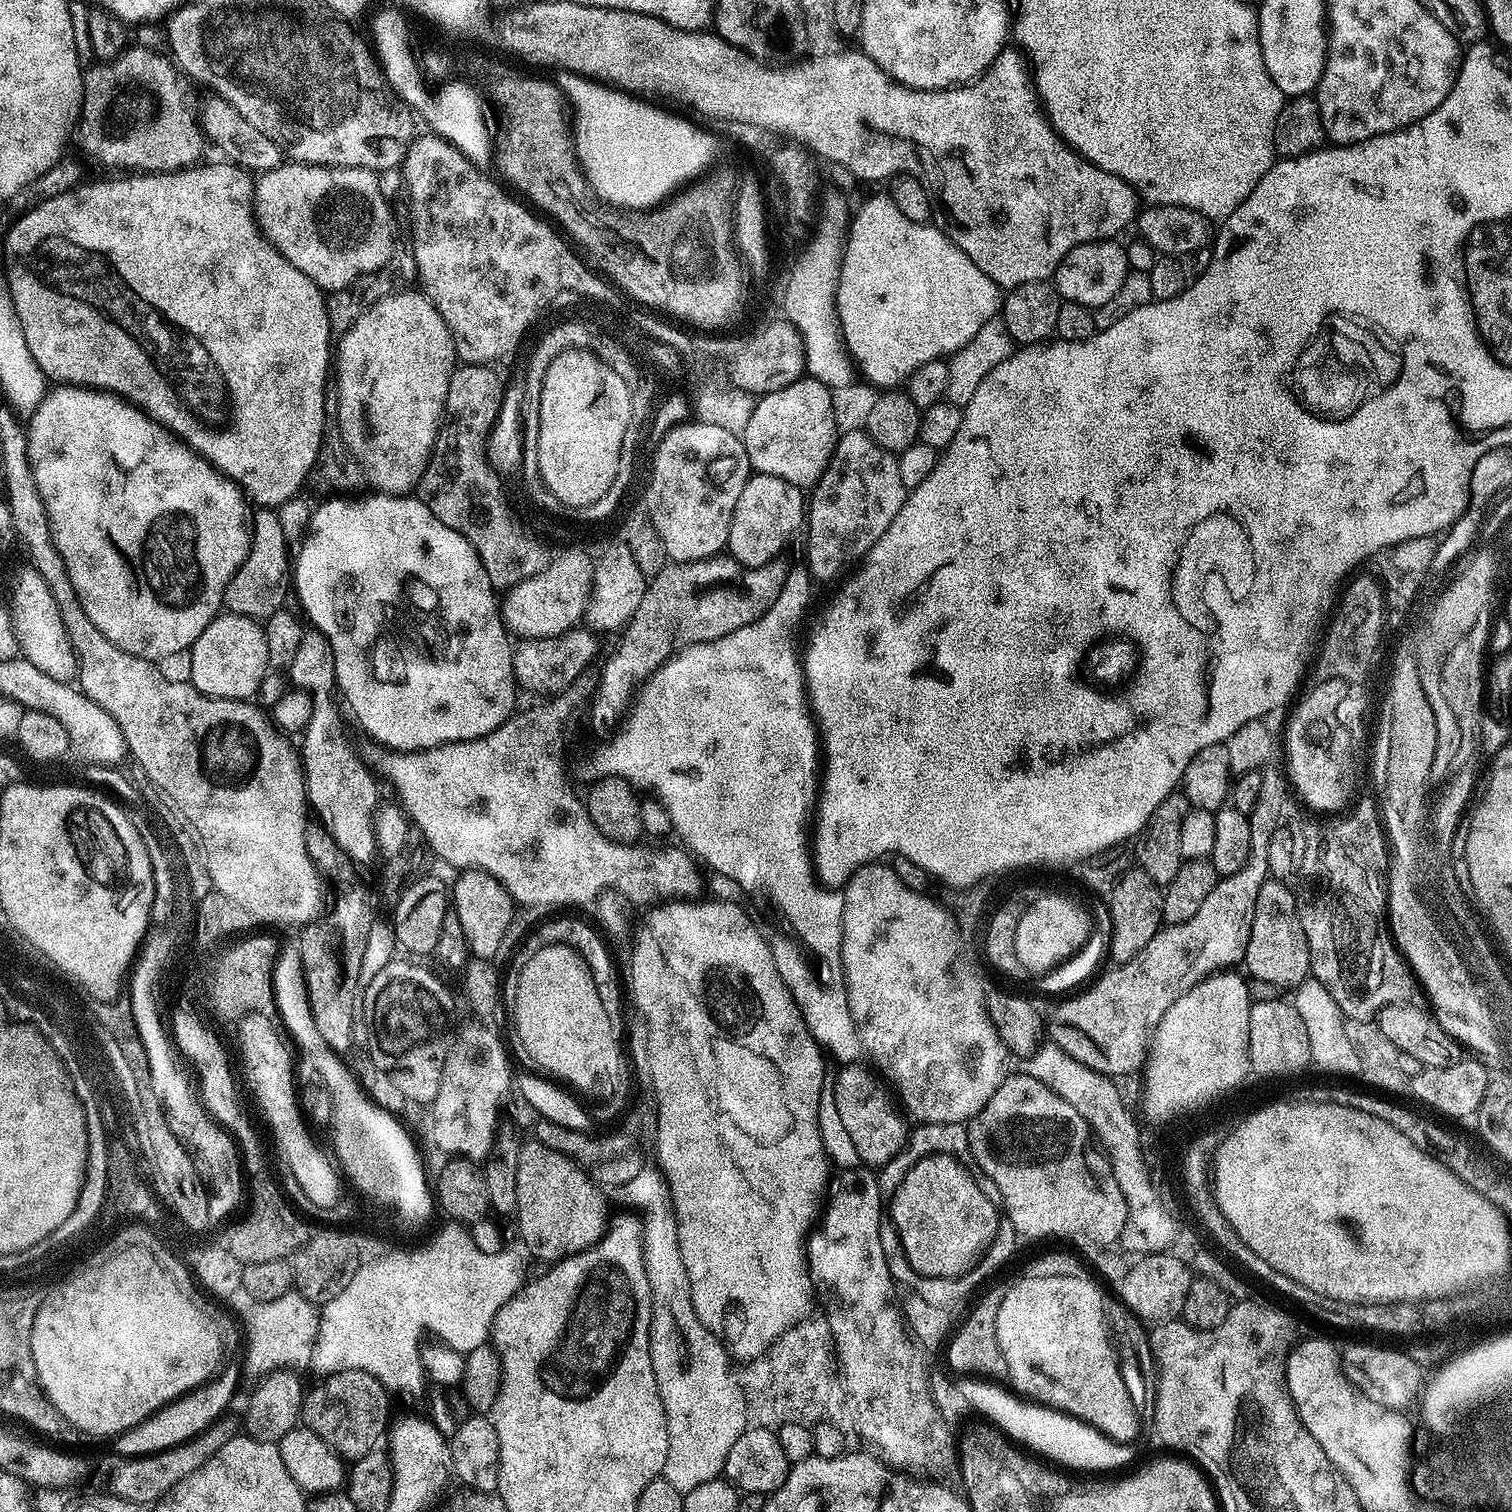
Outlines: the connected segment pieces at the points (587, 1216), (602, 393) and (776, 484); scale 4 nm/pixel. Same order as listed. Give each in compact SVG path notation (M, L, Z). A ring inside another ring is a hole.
M532 1138L530 1142L521 1143L518 1154L518 1190L516 1191L516 1210L514 1219L520 1227L520 1236L524 1239L523 1247L529 1257L547 1262L564 1260L567 1256L576 1256L592 1248L609 1231L608 1204L604 1201L605 1193L580 1165L558 1150L541 1144Z
M572 352L572 356L558 356L550 364L544 375L544 385L540 391L540 437L538 438L538 466L540 467L540 476L544 484L555 496L560 499L561 505L581 510L588 504L594 503L598 498L602 498L607 492L607 488L614 482L616 476L616 448L620 448L620 436L624 436L624 420L628 420L628 392L624 392L624 384L608 372L601 364L596 364L593 356L580 356L580 352Z
M756 472L755 474L749 476L748 481L746 482L746 486L742 486L742 495L738 498L738 503L734 505L734 514L730 518L730 534L728 535L728 547L726 549L727 555L732 555L734 559L740 563L739 567L741 569L746 568L757 568L758 566L762 566L763 564L768 564L774 559L777 559L781 555L780 551L783 550L784 547L788 544L788 539L791 538L792 535L795 534L796 531L801 531L802 525L806 520L806 496L801 488L798 486L794 486L790 482L786 482L782 478L774 478L770 474L766 474L765 472Z

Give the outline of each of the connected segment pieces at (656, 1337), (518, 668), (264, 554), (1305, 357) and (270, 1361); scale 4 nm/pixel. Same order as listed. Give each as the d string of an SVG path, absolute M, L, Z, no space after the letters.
M646 1166L642 1170L638 1170L638 1175L630 1178L630 1182L626 1182L622 1189L624 1200L632 1208L640 1211L638 1214L640 1228L640 1243L644 1251L644 1269L646 1270L646 1282L650 1282L650 1302L652 1303L652 1317L650 1318L650 1358L652 1359L652 1369L654 1370L654 1378L658 1386L658 1394L660 1402L664 1407L664 1418L666 1424L666 1434L668 1435L668 1449L666 1450L666 1462L662 1479L670 1482L670 1486L674 1486L674 1490L680 1493L686 1493L694 1490L694 1486L702 1486L702 1482L710 1482L717 1479L724 1471L724 1463L726 1462L726 1454L730 1454L730 1446L734 1446L734 1442L738 1442L738 1438L747 1428L745 1411L745 1401L737 1373L734 1371L733 1365L730 1363L727 1348L718 1337L710 1330L706 1330L706 1326L702 1326L702 1322L698 1318L698 1314L694 1310L694 1302L692 1301L692 1291L690 1290L690 1278L686 1278L686 1266L682 1266L682 1250L678 1250L678 1225L676 1225L676 1211L672 1208L672 1195L668 1189L668 1184L664 1180L664 1173L659 1167Z
M577 626L550 638L521 639L515 645L512 654L512 665L516 675L516 683L528 692L537 692L537 697L551 698L575 682L586 669L593 667L592 659L596 656L596 640L587 627Z
M263 506L251 513L252 541L246 562L238 566L234 578L230 578L224 591L223 607L227 611L257 622L263 622L270 614L281 611L285 607L284 599L290 596L288 536L284 533L284 524L278 513L279 511Z
M1329 327L1313 338L1298 358L1290 373L1290 387L1293 396L1311 416L1326 422L1346 422L1354 410L1358 410L1369 399L1374 382L1352 360L1340 356L1340 333L1336 327Z
M293 1290L282 1294L282 1298L274 1298L274 1302L257 1300L251 1307L244 1316L244 1336L248 1339L248 1349L244 1352L243 1375L265 1378L273 1372L307 1369L312 1363L312 1351L320 1325L317 1305Z

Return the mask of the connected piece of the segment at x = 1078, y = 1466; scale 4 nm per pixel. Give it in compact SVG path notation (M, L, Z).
M965 1377L958 1382L958 1386L973 1413L978 1412L985 1417L983 1419L987 1423L1004 1433L1013 1443L1049 1463L1082 1472L1107 1474L1112 1466L1122 1464L1124 1460L1130 1458L1128 1448L1114 1446L1111 1439L1102 1435L1096 1428L1055 1408L1024 1399L1009 1389L1006 1391L999 1383Z

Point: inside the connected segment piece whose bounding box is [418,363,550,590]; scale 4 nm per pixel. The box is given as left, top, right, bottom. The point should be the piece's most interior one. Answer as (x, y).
(459, 487)

